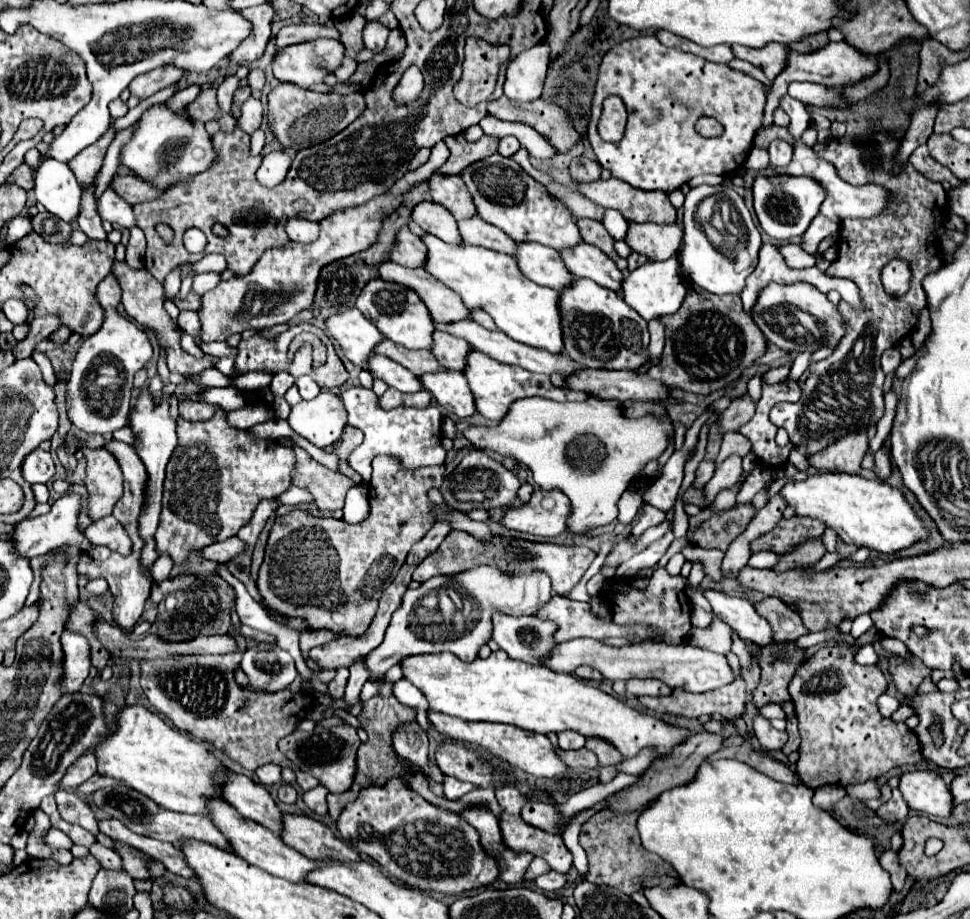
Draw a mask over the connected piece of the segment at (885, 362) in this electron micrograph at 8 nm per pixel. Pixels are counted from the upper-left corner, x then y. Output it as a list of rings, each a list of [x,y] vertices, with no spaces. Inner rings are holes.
[[[887,349],[881,355],[881,365],[883,365],[885,373],[895,373],[897,367],[901,365],[901,353],[897,349]]]

